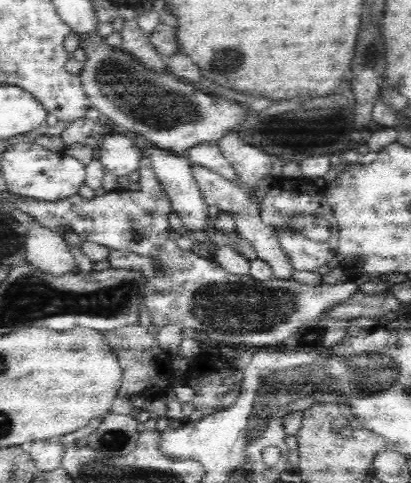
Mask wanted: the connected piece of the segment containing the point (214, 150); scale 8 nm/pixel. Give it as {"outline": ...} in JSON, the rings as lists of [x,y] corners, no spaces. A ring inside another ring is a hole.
{"outline":[[[215,143],[195,145],[195,147],[191,147],[189,151],[186,151],[184,155],[190,163],[214,171],[233,183],[239,183],[239,176],[235,172],[235,167],[221,156],[220,150]]]}

